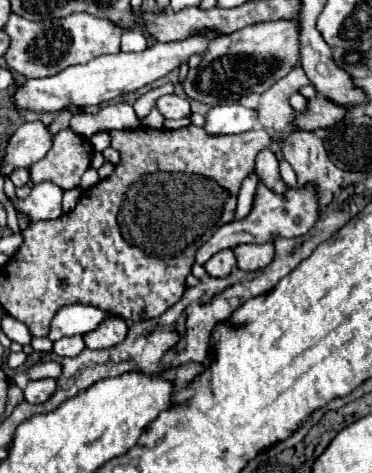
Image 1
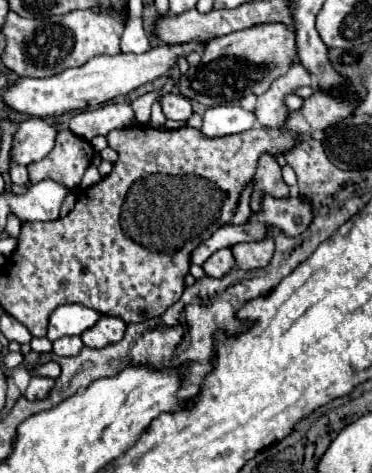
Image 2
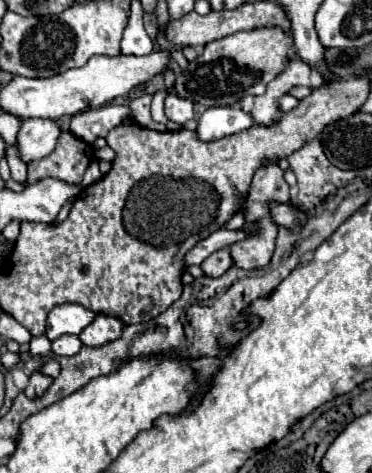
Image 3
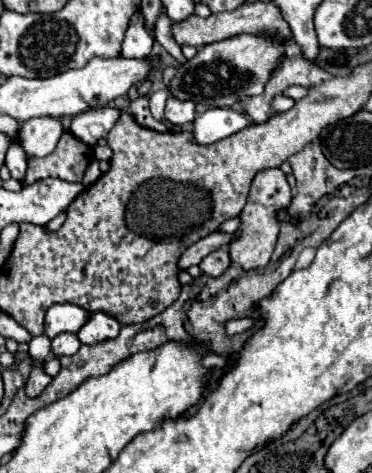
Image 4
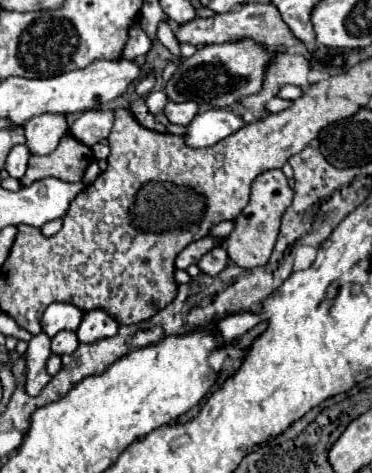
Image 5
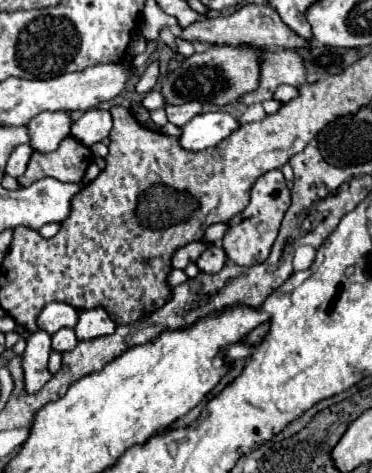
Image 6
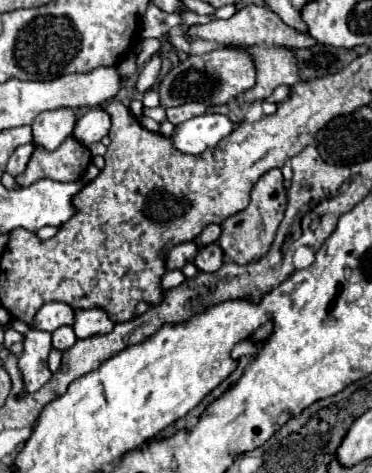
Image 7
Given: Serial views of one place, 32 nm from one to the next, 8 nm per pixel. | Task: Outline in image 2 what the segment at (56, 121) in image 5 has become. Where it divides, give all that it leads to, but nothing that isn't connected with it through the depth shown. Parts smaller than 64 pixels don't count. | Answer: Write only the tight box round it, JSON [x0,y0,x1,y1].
[10,118,56,166]

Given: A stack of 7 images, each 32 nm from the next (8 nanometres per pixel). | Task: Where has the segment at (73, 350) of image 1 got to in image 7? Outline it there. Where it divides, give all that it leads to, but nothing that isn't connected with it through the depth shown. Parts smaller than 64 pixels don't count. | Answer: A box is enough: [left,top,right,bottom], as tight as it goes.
[52,326,76,350]

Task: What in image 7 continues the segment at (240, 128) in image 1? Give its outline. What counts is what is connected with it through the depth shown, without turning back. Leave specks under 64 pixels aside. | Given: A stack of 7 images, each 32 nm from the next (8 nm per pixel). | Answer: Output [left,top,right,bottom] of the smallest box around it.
[172,112,236,154]

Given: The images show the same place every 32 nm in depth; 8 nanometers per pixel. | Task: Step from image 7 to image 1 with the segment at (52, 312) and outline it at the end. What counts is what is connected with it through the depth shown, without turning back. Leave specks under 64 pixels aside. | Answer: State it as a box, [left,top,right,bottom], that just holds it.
[48,304,114,342]

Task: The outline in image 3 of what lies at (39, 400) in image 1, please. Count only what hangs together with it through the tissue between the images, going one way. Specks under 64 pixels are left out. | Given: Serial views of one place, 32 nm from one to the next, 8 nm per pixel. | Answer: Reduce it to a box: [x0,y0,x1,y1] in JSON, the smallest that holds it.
[24,372,52,398]

